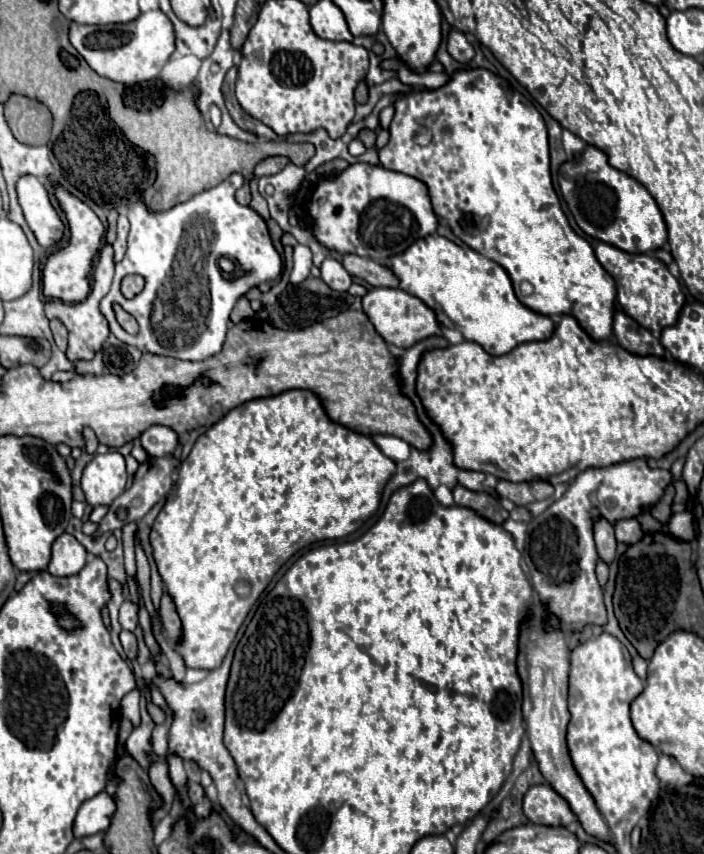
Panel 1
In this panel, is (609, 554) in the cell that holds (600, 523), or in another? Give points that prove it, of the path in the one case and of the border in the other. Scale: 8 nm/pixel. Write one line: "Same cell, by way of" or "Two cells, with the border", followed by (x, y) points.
Same cell, by way of (602, 539)

